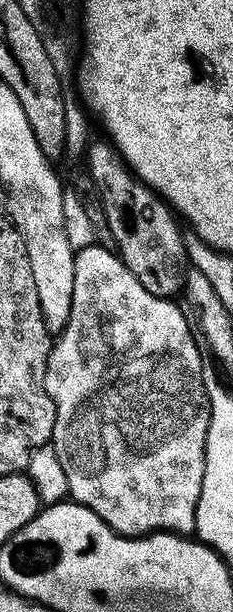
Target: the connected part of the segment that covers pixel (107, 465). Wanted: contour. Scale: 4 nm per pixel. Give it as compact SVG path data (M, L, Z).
M97 244L84 247L77 251L75 258L75 283L72 287L71 315L68 316L67 326L62 332L53 339L50 355L48 356L48 364L46 365L46 391L52 396L52 400L56 404L56 424L54 425L54 437L52 443L55 448L56 457L60 460L60 465L67 477L67 488L69 497L73 501L78 502L82 506L86 506L92 512L96 512L96 516L100 516L100 520L104 520L104 524L108 524L108 528L112 528L117 534L123 534L125 538L141 538L144 534L157 534L159 532L169 532L171 534L181 534L190 536L195 533L194 525L196 524L196 508L198 500L202 495L202 481L204 480L204 464L206 463L206 437L210 431L212 415L210 413L211 395L206 394L206 382L202 379L202 354L198 351L199 339L196 337L195 331L190 331L190 322L182 315L183 307L177 306L177 301L169 298L161 298L160 296L152 296L152 292L148 292L148 288L144 288L144 284L140 284L140 280L136 280L136 276L132 276L132 272L128 272L128 268L122 259L118 257L113 249Z

